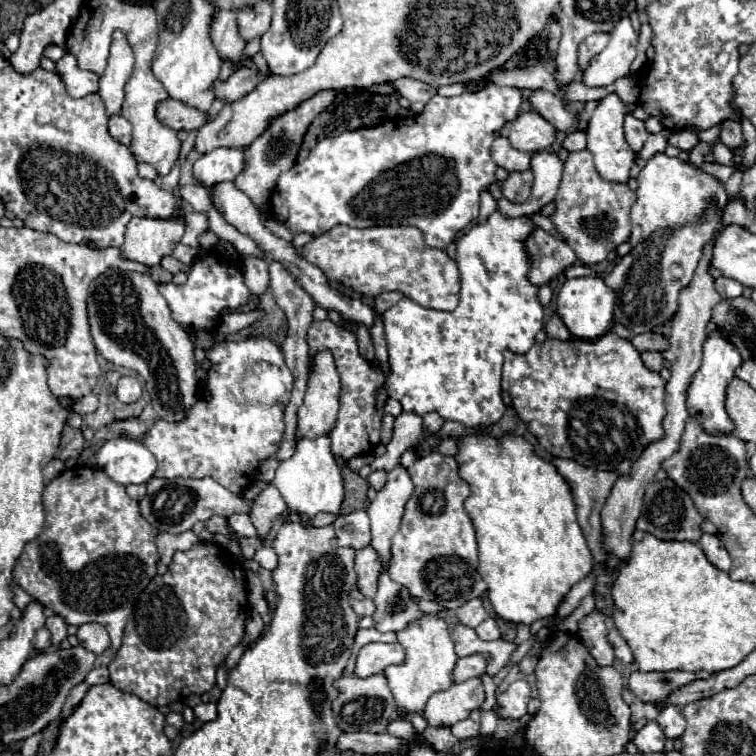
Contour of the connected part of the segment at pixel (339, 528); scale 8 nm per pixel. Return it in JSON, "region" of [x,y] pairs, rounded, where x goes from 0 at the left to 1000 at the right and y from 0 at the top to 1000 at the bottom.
{"region":[[[480,675],[464,677],[464,680],[451,680],[440,690],[440,696],[443,696],[443,704],[446,704],[443,717],[448,722],[464,722],[470,728],[478,728],[491,717],[488,683]]]}

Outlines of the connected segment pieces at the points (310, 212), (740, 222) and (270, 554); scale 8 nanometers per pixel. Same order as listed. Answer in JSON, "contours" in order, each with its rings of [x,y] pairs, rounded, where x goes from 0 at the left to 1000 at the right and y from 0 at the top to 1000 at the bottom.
{"contours":[[[[647,111],[634,122],[612,122],[610,127],[602,130],[586,130],[586,127],[575,127],[570,130],[570,135],[560,143],[557,151],[546,153],[544,159],[533,156],[533,159],[515,159],[507,161],[496,169],[475,169],[475,172],[459,172],[443,183],[427,183],[411,201],[409,206],[396,217],[390,217],[385,225],[380,225],[377,230],[369,233],[366,238],[366,249],[358,259],[358,270],[361,270],[361,280],[366,283],[366,291],[374,294],[385,307],[396,310],[396,307],[409,307],[409,310],[430,310],[435,307],[440,299],[446,296],[459,296],[464,302],[488,302],[488,299],[549,299],[560,307],[560,317],[565,320],[567,328],[578,328],[578,331],[589,331],[602,312],[615,304],[626,291],[631,291],[634,286],[634,259],[639,251],[647,251],[649,243],[663,243],[655,235],[655,225],[657,217],[649,209],[649,190],[655,185],[655,180],[660,177],[660,172],[665,169],[668,161],[676,161],[684,156],[687,143],[692,135],[692,119],[684,114],[657,114],[657,111]]],[[[980,262],[975,265],[964,265],[959,278],[956,278],[956,286],[954,286],[954,294],[951,294],[951,304],[956,304],[956,299],[967,299],[967,296],[975,296],[975,299],[983,299],[985,302],[985,294],[988,294],[988,275],[985,275],[985,267]]],[[[358,722],[343,725],[343,728],[337,730],[337,743],[343,743],[343,749],[351,751],[351,754],[361,754],[361,751],[366,749],[366,733],[361,730]]]]}

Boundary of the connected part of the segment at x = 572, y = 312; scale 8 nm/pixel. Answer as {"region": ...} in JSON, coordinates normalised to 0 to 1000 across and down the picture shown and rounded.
{"region":[[[755,368],[742,378],[737,389],[737,415],[742,418],[753,439],[769,450],[787,450],[808,437],[811,405],[813,389],[806,378],[800,378],[795,368]]]}

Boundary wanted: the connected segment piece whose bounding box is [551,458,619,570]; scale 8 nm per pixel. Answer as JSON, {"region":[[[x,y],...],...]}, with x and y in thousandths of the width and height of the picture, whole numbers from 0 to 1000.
{"region":[[[729,606],[729,614],[739,622],[739,627],[750,635],[750,640],[758,648],[761,669],[763,669],[763,690],[766,690],[771,706],[774,706],[774,714],[776,714],[776,722],[779,722],[779,728],[782,728],[782,733],[787,738],[787,754],[790,754],[803,741],[800,725],[795,722],[795,688],[792,688],[792,677],[800,669],[800,664],[803,664],[803,659],[808,653],[808,646],[811,646],[811,640],[813,640],[819,627],[771,619],[761,608],[745,608],[745,606]]]}

